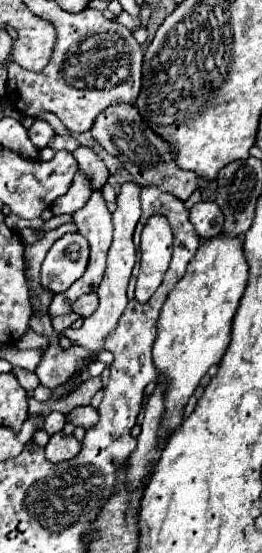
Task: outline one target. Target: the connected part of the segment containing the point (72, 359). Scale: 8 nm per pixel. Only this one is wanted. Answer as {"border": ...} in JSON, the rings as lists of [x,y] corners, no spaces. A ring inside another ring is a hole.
{"border":[[[55,339],[49,349],[45,349],[45,357],[41,361],[41,365],[37,367],[37,377],[41,381],[41,385],[49,387],[49,389],[55,389],[63,383],[67,383],[71,379],[71,375],[77,371],[77,361],[79,359],[91,358],[92,360],[99,360],[106,364],[104,373],[106,375],[100,375],[102,383],[105,386],[109,381],[109,368],[113,362],[113,354],[107,350],[102,350],[98,353],[92,353],[83,349],[83,347],[69,347],[69,349],[63,349],[59,345],[59,341]]]}

